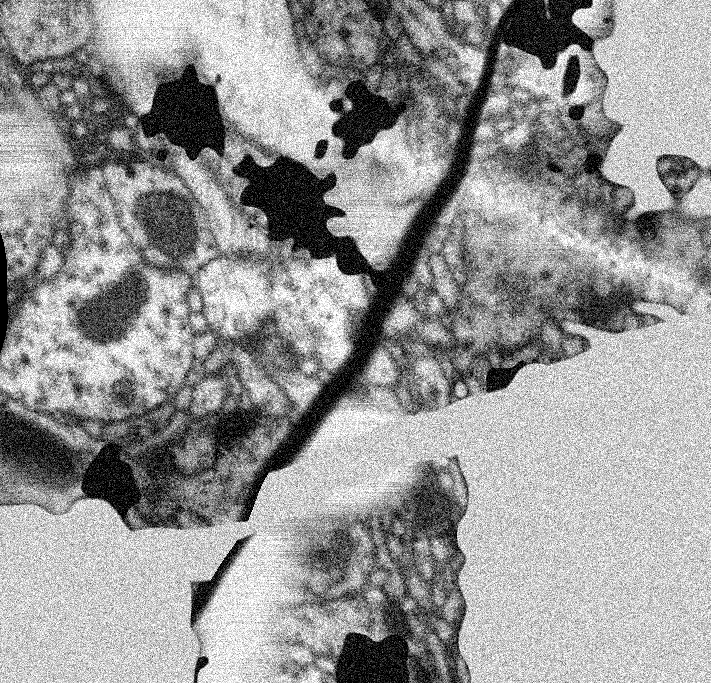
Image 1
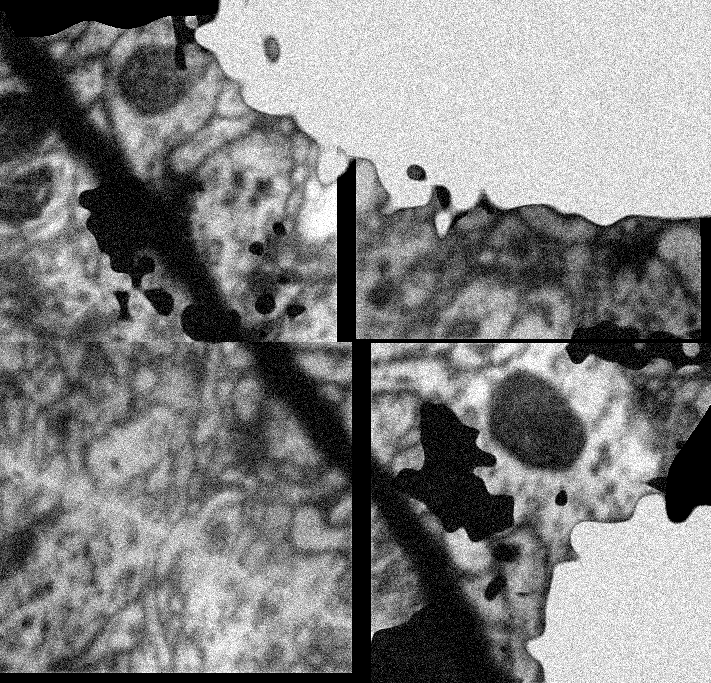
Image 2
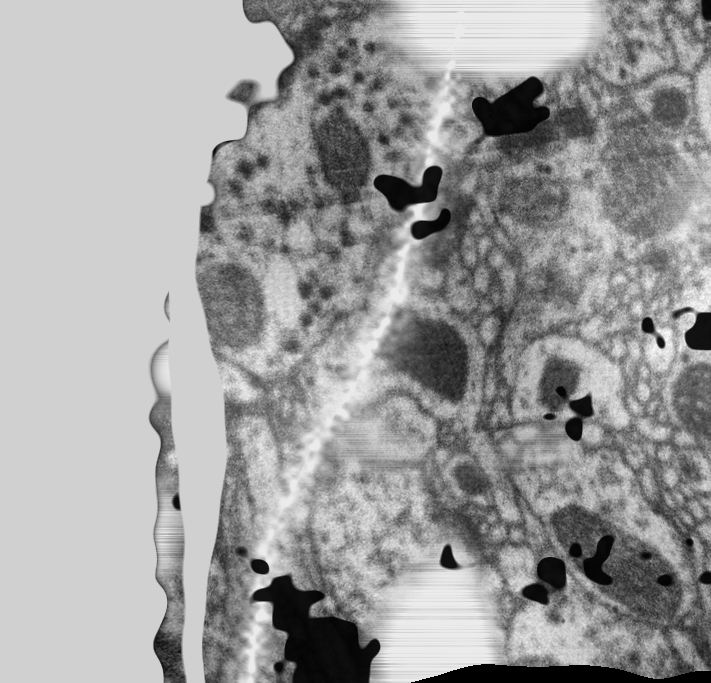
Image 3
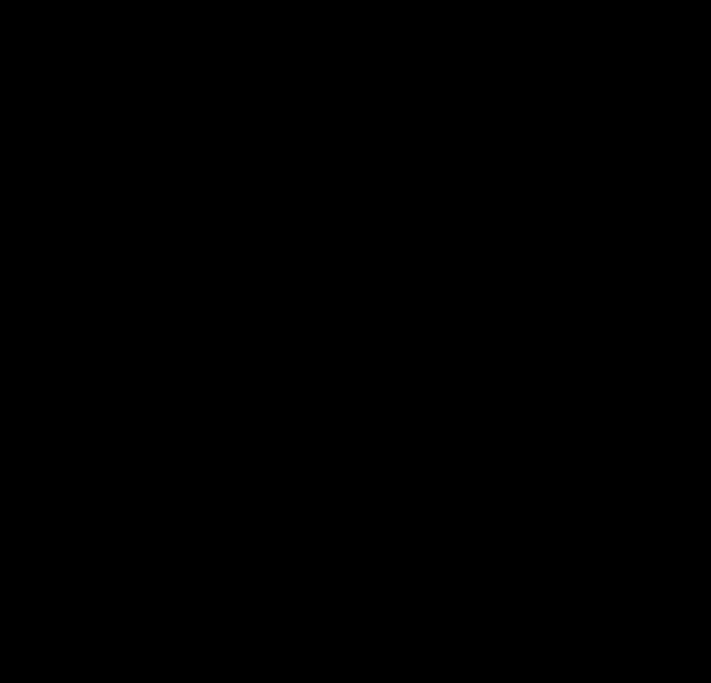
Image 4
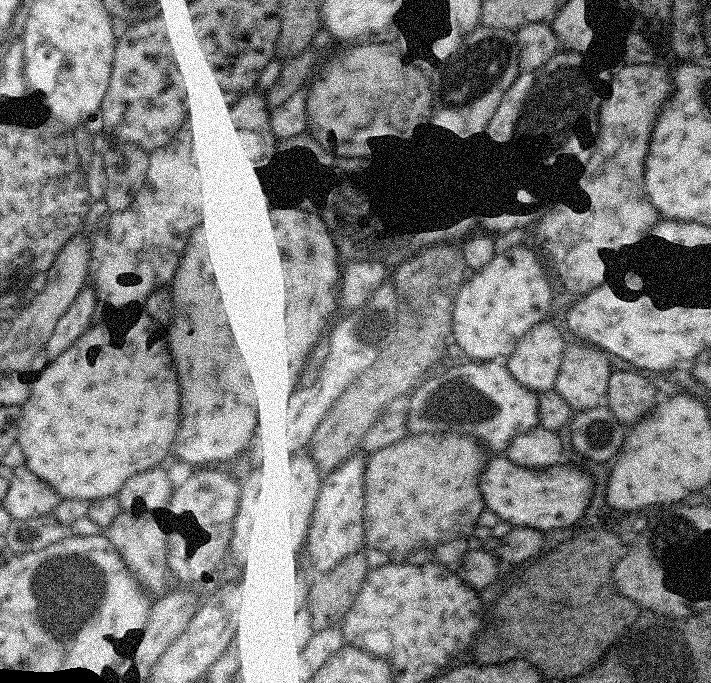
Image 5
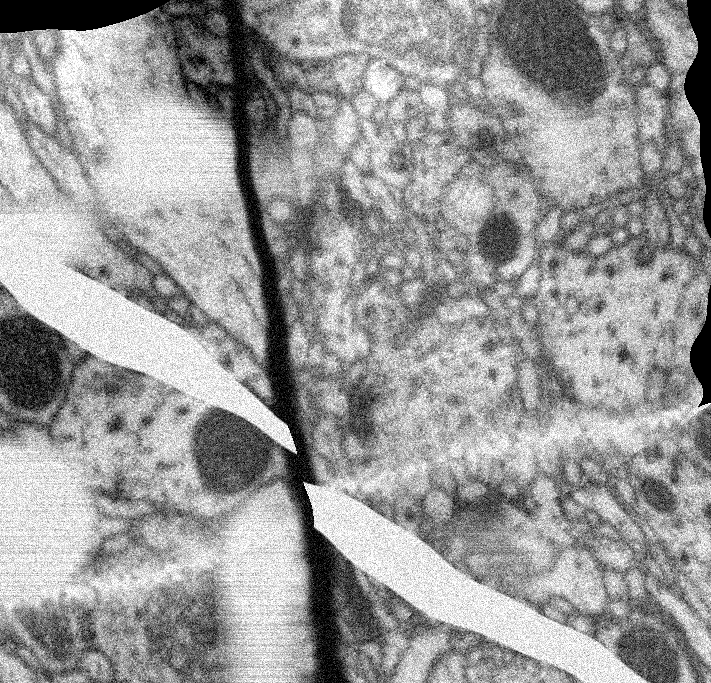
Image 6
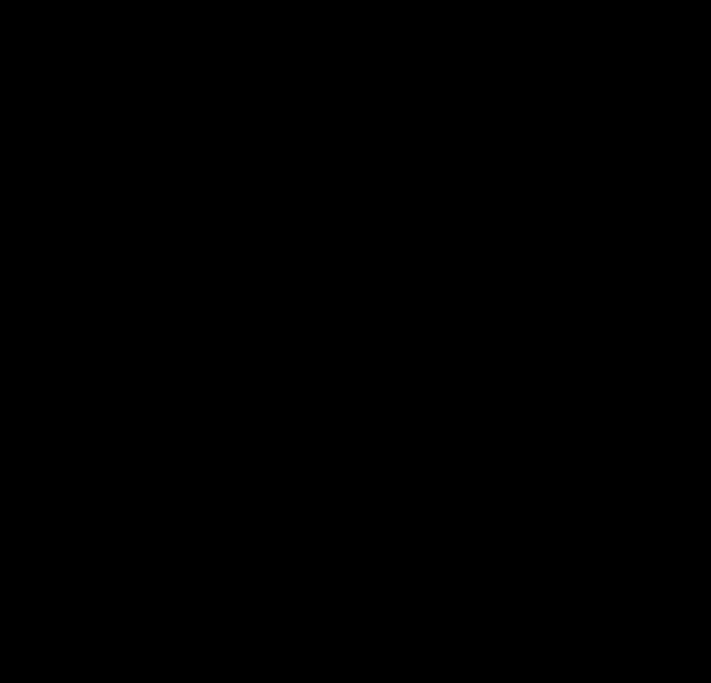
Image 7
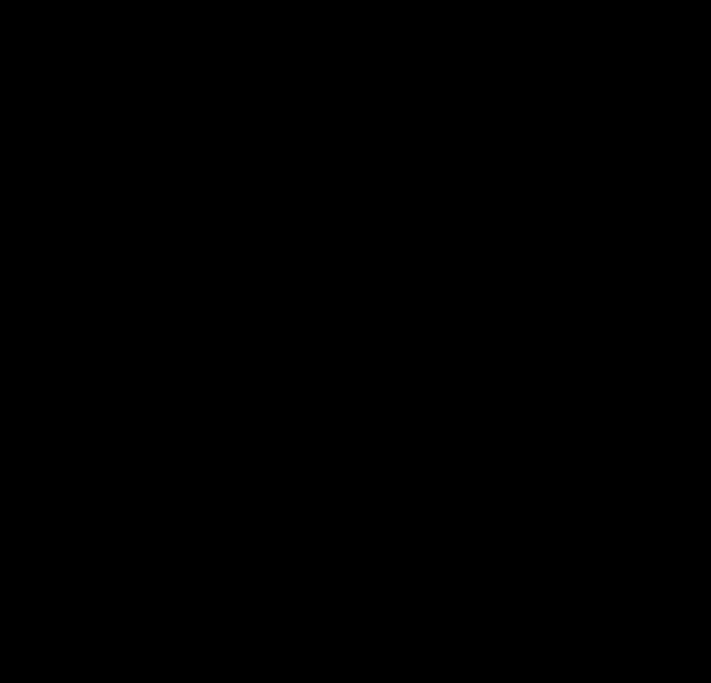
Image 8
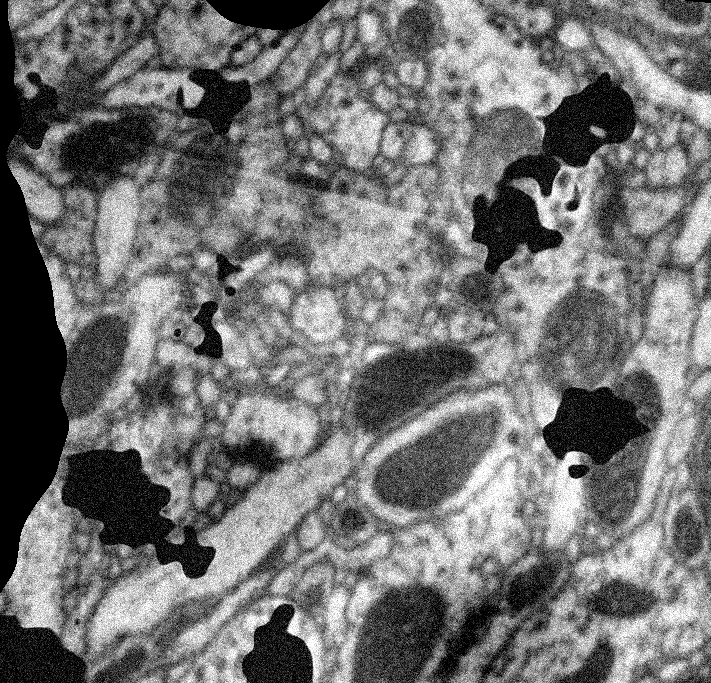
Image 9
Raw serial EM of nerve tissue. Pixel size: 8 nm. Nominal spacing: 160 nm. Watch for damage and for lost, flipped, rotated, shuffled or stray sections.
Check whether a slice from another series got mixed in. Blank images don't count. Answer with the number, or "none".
5

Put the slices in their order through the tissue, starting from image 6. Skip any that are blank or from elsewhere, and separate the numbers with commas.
6, 1, 2, 3, 9

